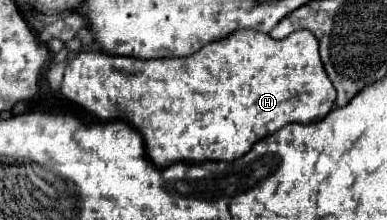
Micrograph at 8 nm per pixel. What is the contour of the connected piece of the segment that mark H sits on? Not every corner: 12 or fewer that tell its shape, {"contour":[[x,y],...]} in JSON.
{"contour":[[317,38],[79,52],[61,94],[159,168],[231,162],[335,106]]}

